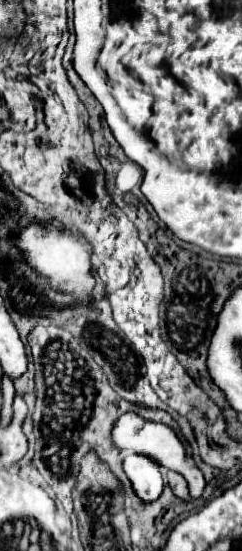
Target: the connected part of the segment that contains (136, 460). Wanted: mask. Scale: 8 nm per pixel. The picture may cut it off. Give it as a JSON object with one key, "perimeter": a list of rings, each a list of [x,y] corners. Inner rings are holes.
{"perimeter":[[[132,454],[124,458],[124,472],[130,478],[134,492],[144,500],[152,502],[162,494],[164,480],[162,480],[162,468],[158,462],[144,454]]]}

